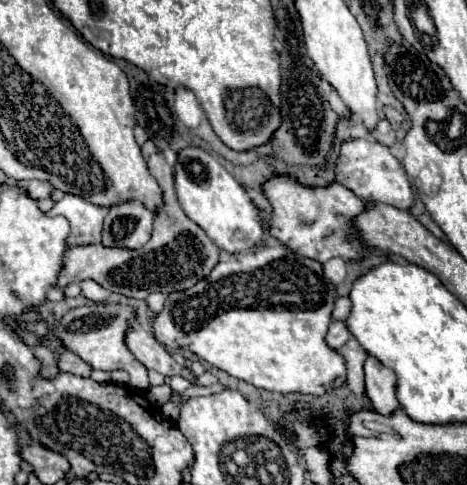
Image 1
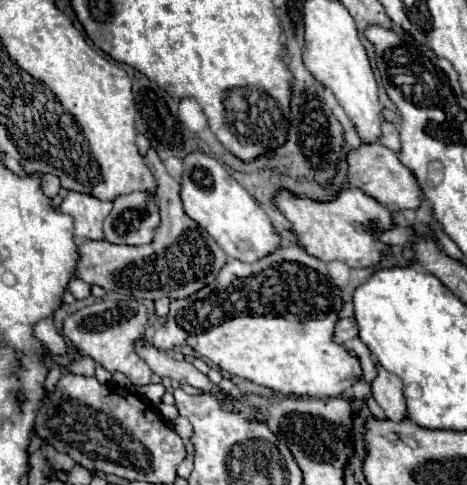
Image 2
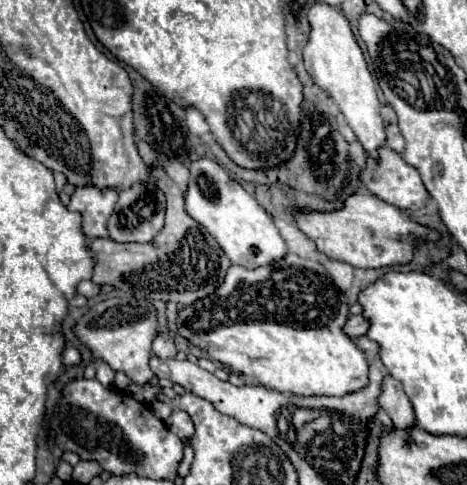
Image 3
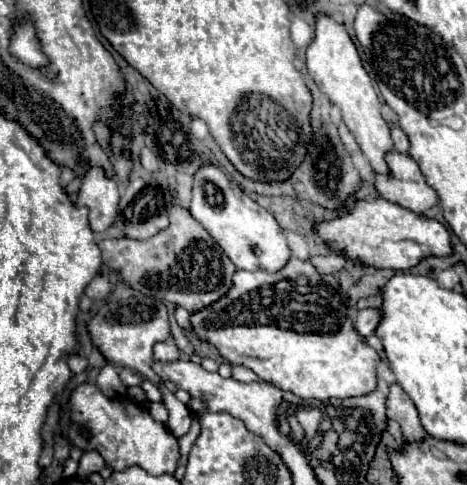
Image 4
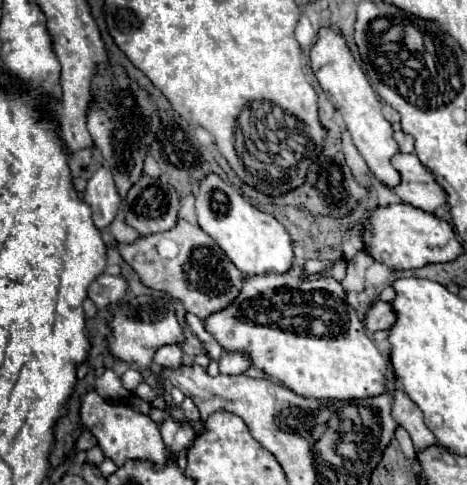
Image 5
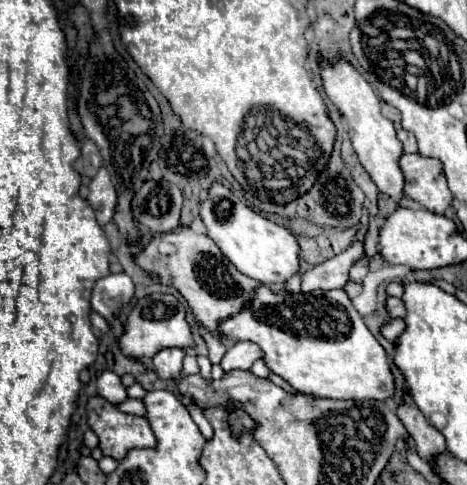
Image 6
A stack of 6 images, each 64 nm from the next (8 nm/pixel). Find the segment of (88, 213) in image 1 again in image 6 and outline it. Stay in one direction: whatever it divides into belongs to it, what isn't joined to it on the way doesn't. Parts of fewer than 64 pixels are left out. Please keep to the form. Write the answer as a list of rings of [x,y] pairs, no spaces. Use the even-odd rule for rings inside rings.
[[[100,168],[98,174],[92,178],[88,188],[90,188],[90,194],[88,194],[86,200],[92,206],[98,224],[104,226],[112,220],[112,216],[116,212],[116,206],[118,206],[118,196],[116,196],[114,184],[108,176],[108,170]]]

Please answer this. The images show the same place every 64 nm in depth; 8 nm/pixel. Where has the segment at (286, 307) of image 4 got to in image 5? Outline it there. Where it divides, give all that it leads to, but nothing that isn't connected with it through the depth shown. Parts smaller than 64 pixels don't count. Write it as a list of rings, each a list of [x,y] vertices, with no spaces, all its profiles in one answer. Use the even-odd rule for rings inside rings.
[[[292,266],[284,274],[244,276],[240,294],[226,308],[204,318],[204,328],[216,338],[222,350],[242,352],[254,368],[304,398],[354,400],[378,396],[386,390],[386,362],[372,338],[364,334],[356,310],[346,302],[344,288],[332,276],[308,274],[298,266]]]

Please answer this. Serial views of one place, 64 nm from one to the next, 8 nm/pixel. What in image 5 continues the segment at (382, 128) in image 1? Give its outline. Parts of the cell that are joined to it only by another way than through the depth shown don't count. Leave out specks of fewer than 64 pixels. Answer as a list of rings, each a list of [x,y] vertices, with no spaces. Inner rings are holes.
[[[396,130],[394,132],[394,140],[398,142],[400,152],[414,152],[414,140],[412,140],[412,136],[404,134],[402,130]]]

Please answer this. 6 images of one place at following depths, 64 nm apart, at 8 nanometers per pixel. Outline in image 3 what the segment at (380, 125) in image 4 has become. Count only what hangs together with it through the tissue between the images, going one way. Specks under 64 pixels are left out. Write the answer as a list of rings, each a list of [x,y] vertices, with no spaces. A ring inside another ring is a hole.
[[[316,2],[308,10],[308,22],[310,22],[310,36],[308,36],[308,44],[302,50],[304,66],[308,74],[312,76],[312,80],[316,80],[320,88],[324,88],[324,92],[328,92],[334,98],[346,122],[354,130],[356,138],[362,142],[364,150],[370,156],[376,156],[376,150],[386,140],[384,120],[380,116],[382,106],[376,94],[376,84],[364,60],[362,48],[354,38],[348,18],[340,8],[330,6],[326,2]]]

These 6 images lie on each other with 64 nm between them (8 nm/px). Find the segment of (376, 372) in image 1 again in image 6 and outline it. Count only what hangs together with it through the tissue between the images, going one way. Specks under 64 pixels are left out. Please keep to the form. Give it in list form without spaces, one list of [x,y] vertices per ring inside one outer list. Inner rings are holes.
[[[404,398],[398,404],[396,416],[400,418],[400,422],[408,430],[408,434],[414,438],[416,452],[418,452],[420,458],[424,458],[426,462],[432,462],[434,454],[446,450],[444,436],[440,436],[440,432],[436,432],[436,428],[432,428],[428,424],[424,414],[408,398]]]

